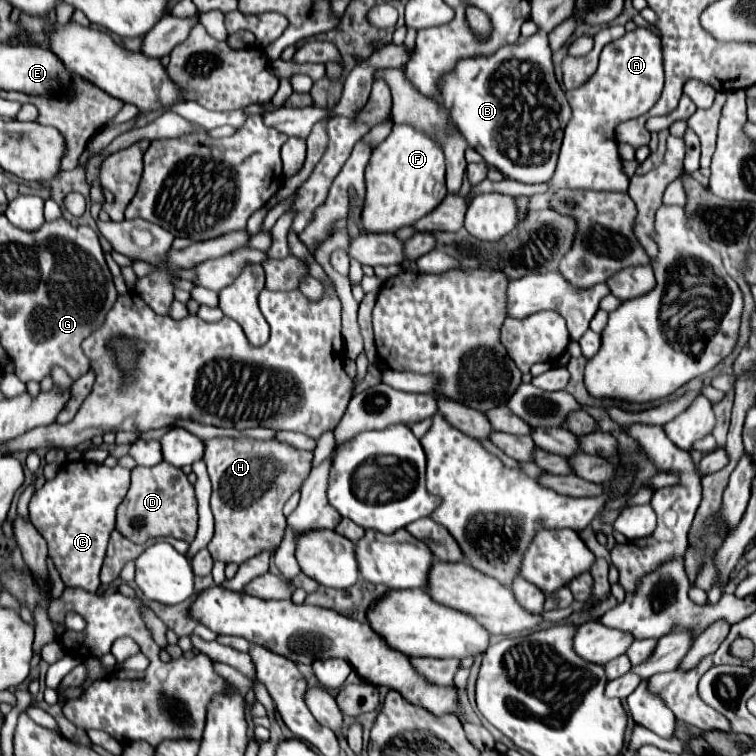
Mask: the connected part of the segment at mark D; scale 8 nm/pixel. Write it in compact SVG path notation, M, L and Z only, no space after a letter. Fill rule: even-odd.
M167 463L131 469L131 487L117 509L115 529L137 545L155 537L175 537L191 543L197 533L197 501L187 475Z

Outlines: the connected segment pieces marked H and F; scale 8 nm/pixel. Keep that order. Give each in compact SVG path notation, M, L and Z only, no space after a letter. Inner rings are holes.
M245 435L213 437L203 443L203 461L213 483L211 509L215 515L215 535L207 547L211 557L239 565L265 549L279 547L285 527L283 505L293 491L301 489L301 483L309 475L313 453L277 439L261 441Z
M395 123L391 135L373 149L365 183L367 195L361 221L367 231L393 233L405 225L413 225L447 195L443 147L429 133L407 123Z

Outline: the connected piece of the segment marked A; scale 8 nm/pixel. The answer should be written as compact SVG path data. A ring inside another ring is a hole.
M637 27L635 31L625 33L621 39L607 43L601 51L597 73L585 85L567 91L567 99L573 115L565 127L557 171L551 181L553 189L571 187L571 189L593 189L593 191L627 191L629 177L623 171L623 163L617 151L615 127L625 119L635 119L647 113L657 103L661 91L663 91L663 49L661 49L661 39L657 35Z

